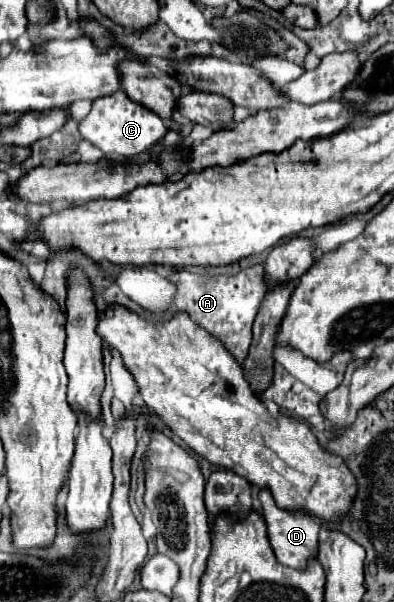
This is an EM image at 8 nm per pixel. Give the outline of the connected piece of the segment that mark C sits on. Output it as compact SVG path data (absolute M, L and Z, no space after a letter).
M118 90L112 96L104 96L94 100L90 114L80 122L80 134L84 140L98 146L106 158L118 160L118 158L134 158L140 154L146 154L160 138L164 138L168 132L166 124L160 116L152 114L152 110L146 110L138 102L132 102L124 90Z

